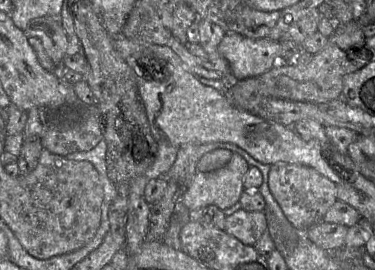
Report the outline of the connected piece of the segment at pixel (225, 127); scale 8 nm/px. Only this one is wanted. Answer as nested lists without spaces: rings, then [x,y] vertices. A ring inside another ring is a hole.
[[[124,36],[114,37],[114,46],[127,64],[135,73],[138,91],[146,109],[152,133],[157,141],[168,141],[176,147],[186,144],[204,144],[211,142],[230,142],[247,151],[255,160],[265,165],[272,165],[277,162],[287,162],[309,166],[317,170],[335,184],[343,183],[341,171],[333,168],[326,157],[326,148],[331,145],[324,145],[316,140],[304,140],[293,127],[267,120],[256,113],[243,110],[236,106],[226,91],[219,91],[214,87],[203,84],[199,77],[186,69],[180,57],[168,45],[158,45],[142,40],[134,40]],[[146,52],[146,62],[141,62],[141,54]],[[151,56],[162,56],[169,64],[169,73],[158,72],[157,69],[149,69],[146,66]]]

